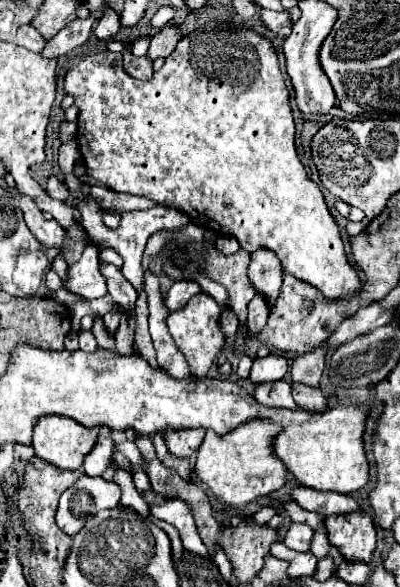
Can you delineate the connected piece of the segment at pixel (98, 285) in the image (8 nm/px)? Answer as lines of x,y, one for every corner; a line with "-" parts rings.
90,241
85,247
80,261
72,263
68,269
70,281
66,283
66,289
72,293
78,293
86,299
96,299
104,297
108,293
106,289
106,279
100,273
100,263
98,263
98,245

